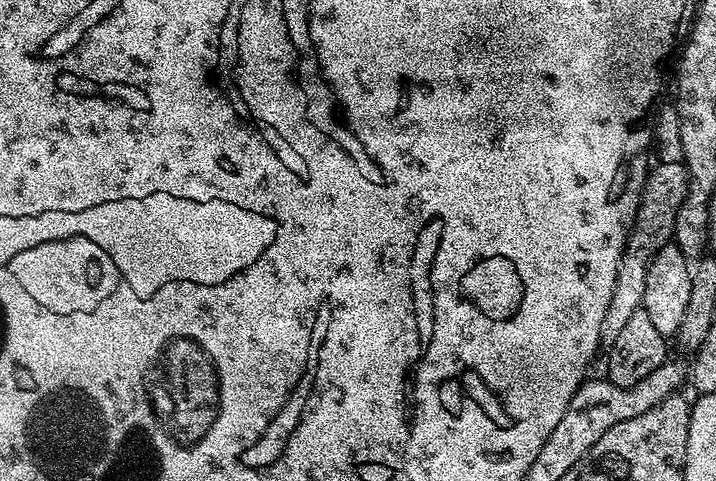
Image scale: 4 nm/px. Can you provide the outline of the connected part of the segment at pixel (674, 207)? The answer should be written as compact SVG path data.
M660 162L657 165L657 168L655 165L649 171L648 180L644 184L644 193L640 195L636 221L632 223L632 231L628 233L624 253L618 262L618 278L614 282L614 294L610 298L610 306L602 322L600 338L604 342L616 340L622 326L626 326L626 322L630 322L630 318L641 311L646 294L648 263L654 259L659 248L666 246L673 239L678 210L682 206L682 198L686 198L688 172L684 169L683 163Z

